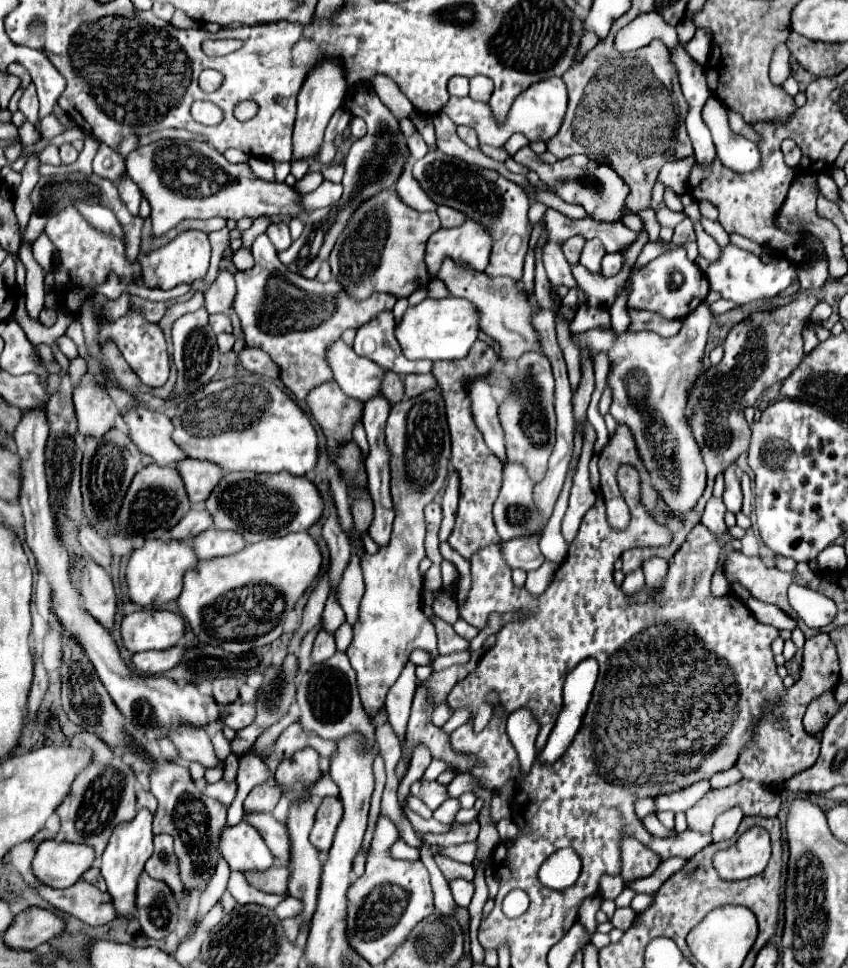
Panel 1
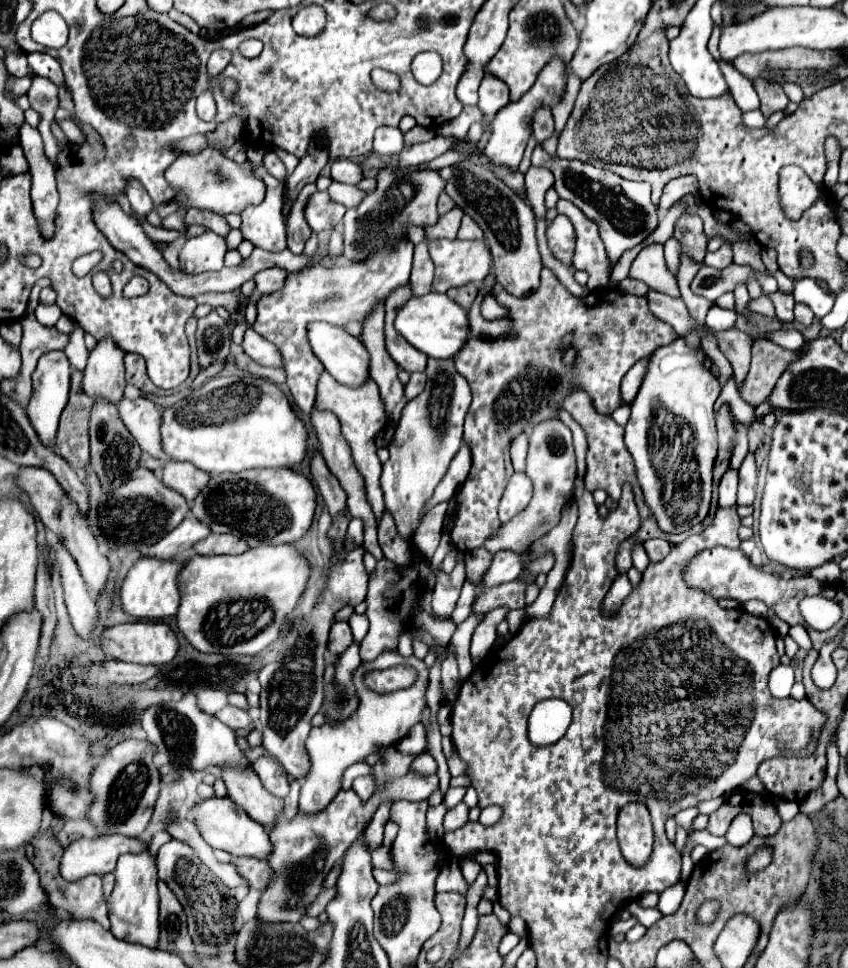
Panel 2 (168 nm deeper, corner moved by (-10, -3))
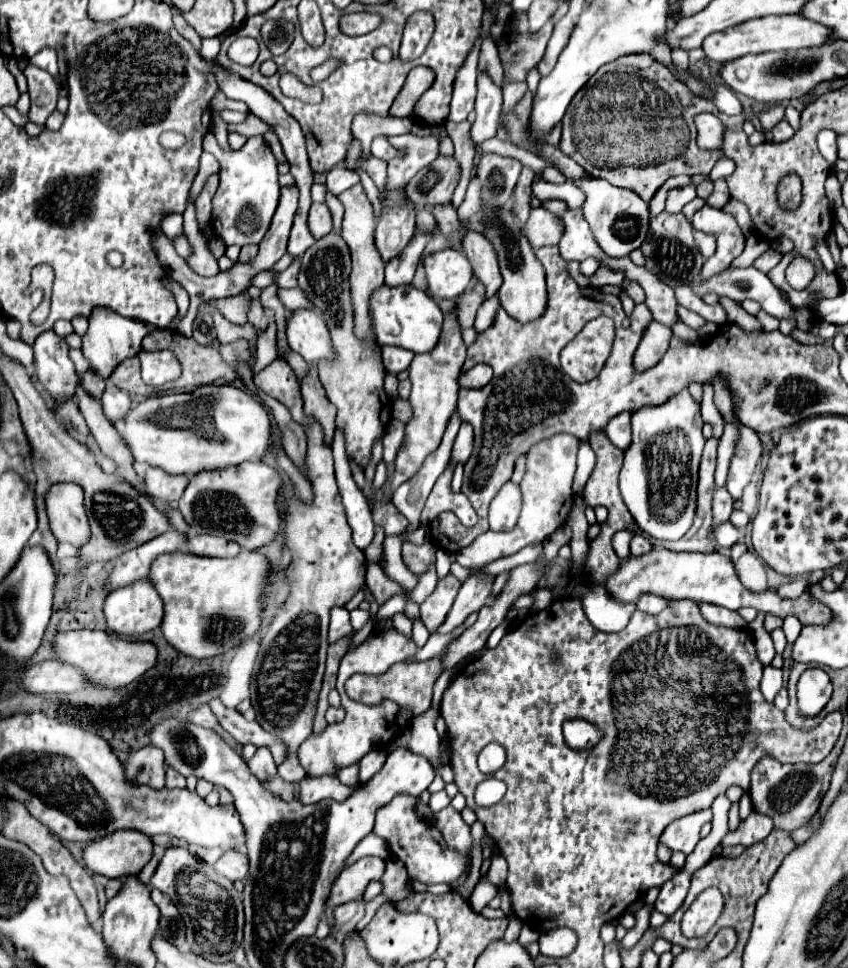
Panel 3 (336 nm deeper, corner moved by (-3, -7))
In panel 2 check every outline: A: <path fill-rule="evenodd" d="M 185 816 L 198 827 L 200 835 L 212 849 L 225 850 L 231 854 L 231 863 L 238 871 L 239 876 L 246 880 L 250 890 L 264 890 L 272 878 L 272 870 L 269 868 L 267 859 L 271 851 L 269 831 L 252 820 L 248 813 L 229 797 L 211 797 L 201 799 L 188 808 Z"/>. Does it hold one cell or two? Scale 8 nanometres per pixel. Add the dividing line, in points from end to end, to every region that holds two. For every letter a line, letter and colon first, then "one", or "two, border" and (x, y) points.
A: two, border (232, 857), (252, 855), (266, 859)

